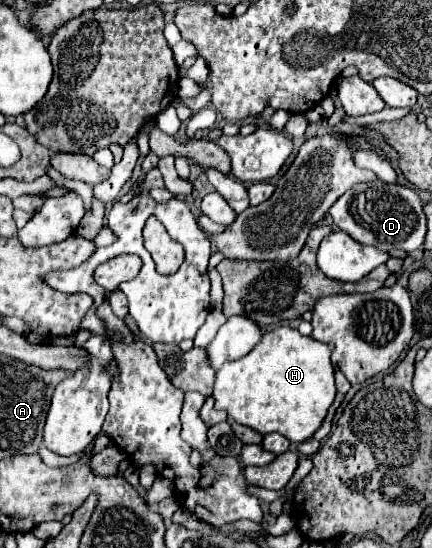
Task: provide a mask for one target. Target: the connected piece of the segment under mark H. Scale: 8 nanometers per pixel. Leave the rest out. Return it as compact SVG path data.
M289 326L275 328L247 356L225 362L217 370L215 408L225 410L231 420L259 434L279 432L291 442L305 442L319 430L337 392L329 358L329 344L301 336L299 330Z

